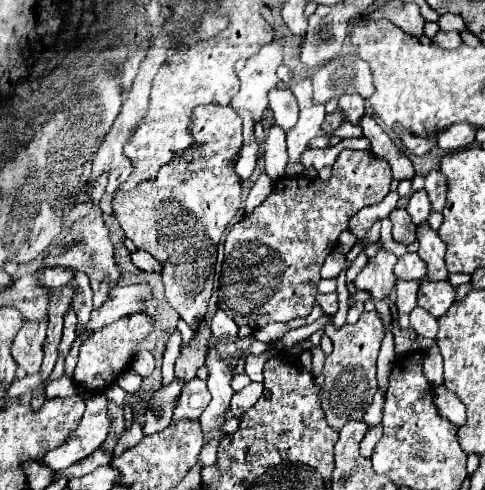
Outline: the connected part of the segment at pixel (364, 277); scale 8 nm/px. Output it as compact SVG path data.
M380 248L378 256L370 258L366 268L358 274L358 278L354 280L354 286L358 290L368 292L376 300L390 296L394 286L396 286L396 276L392 272L396 260L398 258L394 254L388 254L386 250Z

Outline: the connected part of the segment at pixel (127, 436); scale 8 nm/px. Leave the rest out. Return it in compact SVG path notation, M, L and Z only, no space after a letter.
M132 422L132 426L126 428L124 434L120 436L120 440L118 440L116 448L114 448L114 456L120 456L124 450L136 446L142 438L144 438L144 434L142 434L142 426L140 426L138 422Z

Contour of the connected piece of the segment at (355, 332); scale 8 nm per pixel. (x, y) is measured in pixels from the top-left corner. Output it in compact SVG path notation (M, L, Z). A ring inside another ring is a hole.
M362 312L360 320L350 326L342 326L340 330L334 330L332 324L324 326L326 336L334 342L332 354L326 356L324 364L324 384L320 388L320 402L326 414L328 424L334 430L340 430L350 420L362 420L364 412L368 410L372 396L376 392L376 358L380 352L380 344L384 338L382 320L376 312Z

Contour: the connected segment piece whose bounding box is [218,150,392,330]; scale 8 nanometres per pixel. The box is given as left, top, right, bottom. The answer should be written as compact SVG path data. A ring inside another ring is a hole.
M342 150L336 158L336 162L332 164L332 176L330 180L320 180L320 178L304 178L304 176L284 176L276 182L272 194L248 216L244 216L238 224L234 224L234 228L230 230L230 234L226 236L226 262L222 268L222 278L220 278L220 288L218 288L218 306L238 324L238 326L250 326L250 328L262 328L268 322L290 322L294 318L306 318L314 306L314 298L316 298L316 286L320 282L320 268L324 264L324 260L328 258L328 254L338 246L338 236L348 230L348 222L354 214L358 214L364 206L372 206L378 204L388 192L390 192L390 182L392 182L392 174L390 174L390 166L388 162L384 162L382 158L370 158L368 152L358 152L358 150Z

